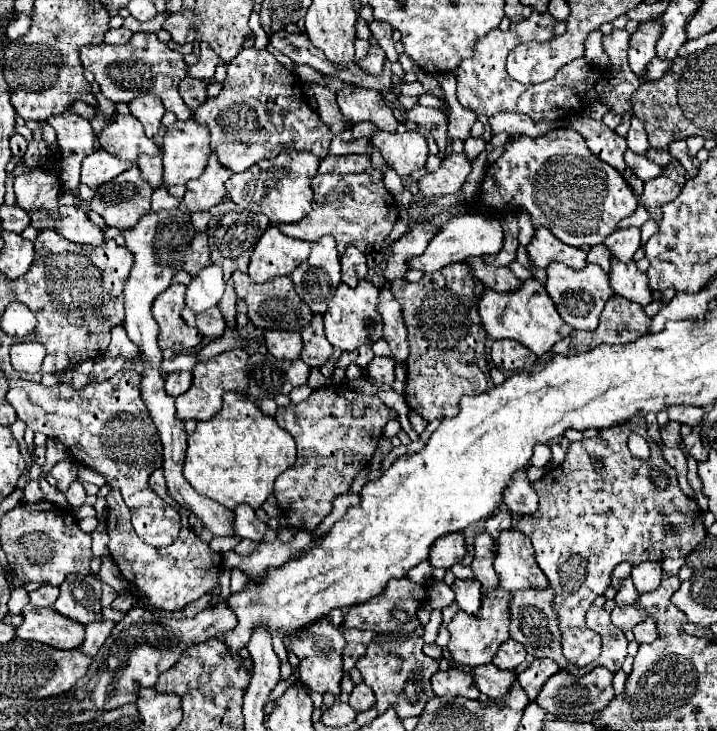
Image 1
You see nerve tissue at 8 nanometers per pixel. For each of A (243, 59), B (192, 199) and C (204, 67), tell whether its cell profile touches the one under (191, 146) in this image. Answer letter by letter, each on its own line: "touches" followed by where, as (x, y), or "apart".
A: touches (207, 129)
B: touches (202, 171)
C: apart

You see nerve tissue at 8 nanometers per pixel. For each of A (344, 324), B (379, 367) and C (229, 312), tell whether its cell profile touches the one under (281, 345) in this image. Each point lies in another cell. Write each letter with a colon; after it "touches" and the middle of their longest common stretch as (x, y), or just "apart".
A: apart
B: apart
C: apart

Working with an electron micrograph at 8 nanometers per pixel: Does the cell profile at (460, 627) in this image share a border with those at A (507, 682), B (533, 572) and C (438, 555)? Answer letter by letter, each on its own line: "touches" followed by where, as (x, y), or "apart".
A: touches (482, 664)
B: touches (504, 589)
C: apart

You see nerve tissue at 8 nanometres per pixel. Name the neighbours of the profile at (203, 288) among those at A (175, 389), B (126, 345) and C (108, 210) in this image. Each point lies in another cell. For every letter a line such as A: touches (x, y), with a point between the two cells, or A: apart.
A: apart
B: apart
C: apart

